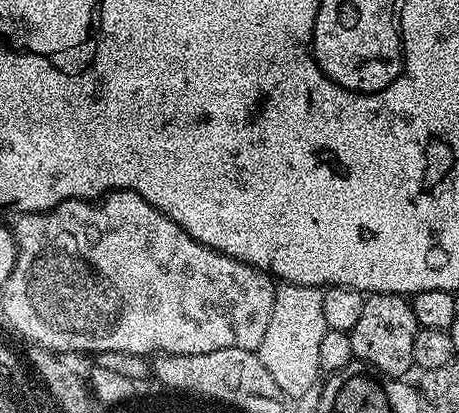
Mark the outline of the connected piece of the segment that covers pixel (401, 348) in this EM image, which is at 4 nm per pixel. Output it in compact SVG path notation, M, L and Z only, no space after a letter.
M370 294L355 329L347 334L354 360L386 377L405 377L414 366L413 350L418 330L412 302L406 296Z

